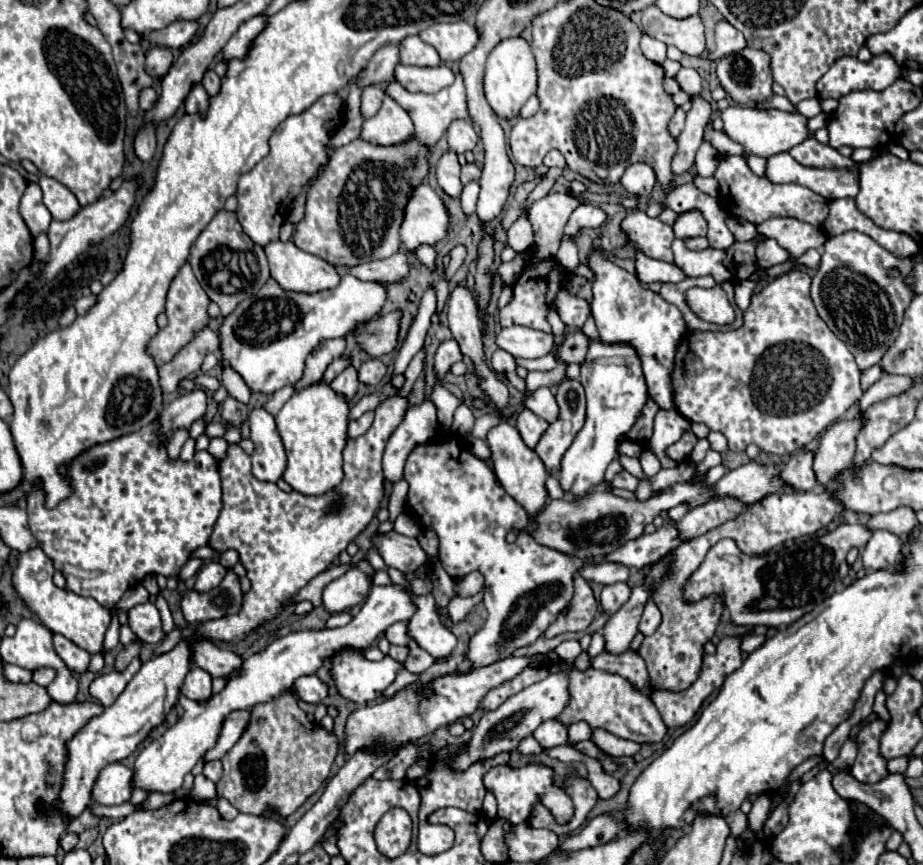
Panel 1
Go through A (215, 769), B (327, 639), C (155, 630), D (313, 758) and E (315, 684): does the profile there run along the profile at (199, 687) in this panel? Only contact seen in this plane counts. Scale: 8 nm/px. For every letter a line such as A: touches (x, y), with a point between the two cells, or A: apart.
A: apart
B: touches (188, 697)
C: apart
D: apart
E: apart

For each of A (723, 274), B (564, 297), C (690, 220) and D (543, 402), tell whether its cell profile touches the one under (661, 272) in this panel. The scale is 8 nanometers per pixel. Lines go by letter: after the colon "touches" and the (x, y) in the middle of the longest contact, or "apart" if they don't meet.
A: touches (680, 268)
B: apart
C: apart
D: apart

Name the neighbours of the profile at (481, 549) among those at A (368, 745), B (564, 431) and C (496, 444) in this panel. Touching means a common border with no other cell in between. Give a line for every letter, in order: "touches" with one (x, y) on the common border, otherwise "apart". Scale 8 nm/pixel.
A: touches (489, 663)
B: apart
C: touches (508, 493)

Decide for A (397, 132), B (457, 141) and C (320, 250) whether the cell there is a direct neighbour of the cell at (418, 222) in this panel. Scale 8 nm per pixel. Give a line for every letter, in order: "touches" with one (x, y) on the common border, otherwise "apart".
A: apart
B: apart
C: touches (403, 210)

